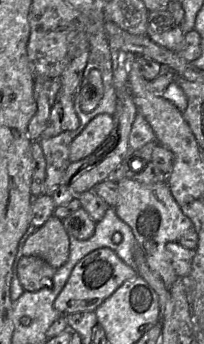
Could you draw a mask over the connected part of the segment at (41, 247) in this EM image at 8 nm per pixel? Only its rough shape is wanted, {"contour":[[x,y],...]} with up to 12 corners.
{"contour":[[52,215],[25,241],[23,256],[58,269],[68,260],[69,235]]}

